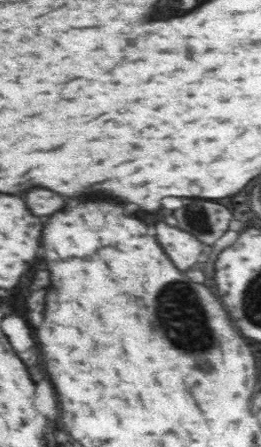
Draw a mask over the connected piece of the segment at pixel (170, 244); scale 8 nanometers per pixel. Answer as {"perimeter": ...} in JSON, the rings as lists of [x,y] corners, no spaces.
{"perimeter":[[[164,222],[156,224],[156,236],[158,242],[162,244],[164,252],[170,256],[170,260],[180,268],[180,270],[190,270],[198,267],[202,244],[196,240],[196,236],[172,228]]]}

